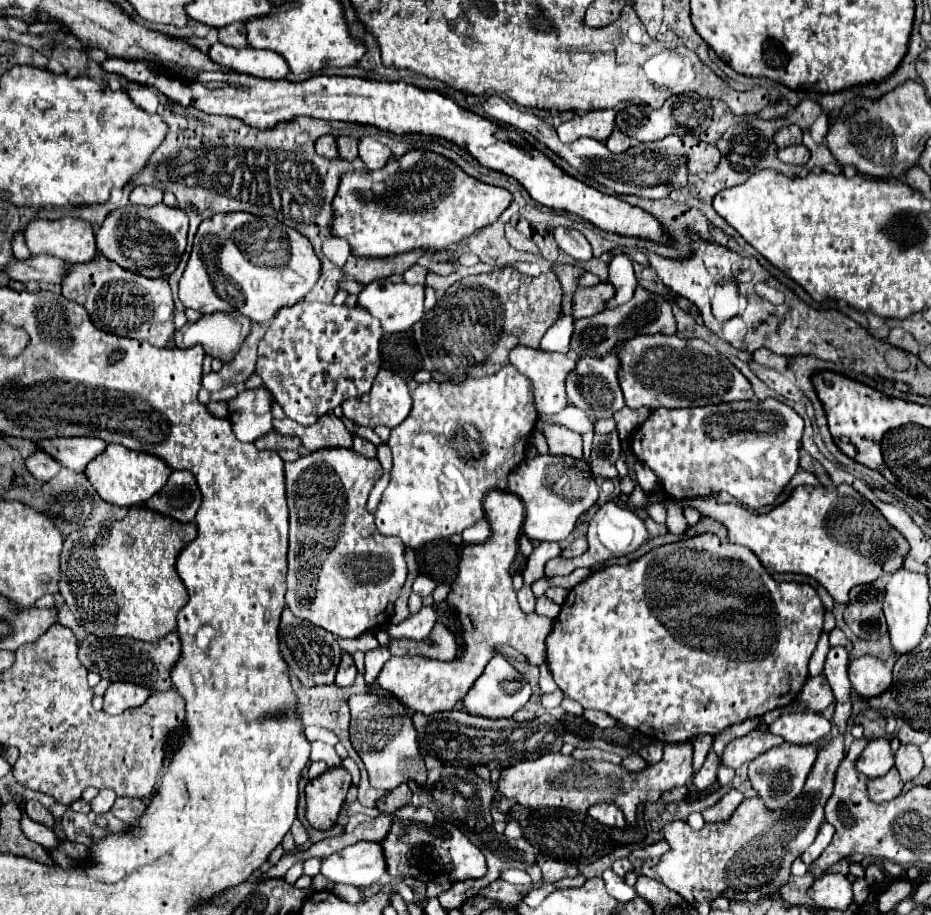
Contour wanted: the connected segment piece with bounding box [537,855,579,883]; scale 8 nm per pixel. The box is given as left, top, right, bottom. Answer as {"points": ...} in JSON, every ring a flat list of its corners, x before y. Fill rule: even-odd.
{"points":[[547,855,537,857,537,865,539,865,541,871,543,871,545,883,553,883,553,881,563,879,563,877,575,877,575,875,579,873,577,865,563,863,563,861,555,861,555,859,547,857]]}

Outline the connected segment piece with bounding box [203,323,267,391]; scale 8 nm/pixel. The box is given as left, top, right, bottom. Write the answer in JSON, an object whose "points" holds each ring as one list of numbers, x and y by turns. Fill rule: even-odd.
{"points":[[253,323,251,333,247,335,245,343,241,345,239,353,235,355,235,359,231,363,223,363,221,371,217,373,209,373,203,377,203,387,207,391,219,391,225,385,239,385,245,383,253,373,255,373,255,363,257,363,257,345,259,345,259,335,265,335,265,325,261,323]]}

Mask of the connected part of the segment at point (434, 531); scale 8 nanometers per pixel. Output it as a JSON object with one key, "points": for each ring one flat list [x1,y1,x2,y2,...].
{"points":[[503,367,501,371,497,371,495,375,483,377,483,379,465,379,461,383,437,383,437,381,429,381,429,383,421,383,415,391,411,391,413,397,413,409,409,413,409,417,397,425,395,429,391,429,391,437,387,441,387,445,393,451,393,469,391,469,391,481,387,485,387,489,383,491,381,503,375,511,375,525,377,531,381,531,381,535,393,535,399,537,407,547,411,549,419,549,435,539,447,539,453,533,463,533,467,527,475,525,477,521,481,521,485,517,485,495,489,491,507,491,507,477,511,473,513,467,517,467,517,463,521,463,525,459,525,445,527,439,535,427,537,421,537,409,533,405,533,395,531,395,531,383,525,375,521,375,515,367]]}

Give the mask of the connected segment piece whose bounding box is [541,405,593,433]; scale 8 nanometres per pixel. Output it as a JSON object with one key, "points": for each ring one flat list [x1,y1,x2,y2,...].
{"points":[[573,405,567,407,567,409,563,409,561,413,557,413,557,415,553,415,553,417,541,415,541,419,543,419,543,421,549,419,549,423,559,423,559,425,565,425,565,427,569,427,569,429,573,429,573,431,579,431,579,433,593,431,593,421,591,421,581,409,577,409,577,407,573,407]]}

